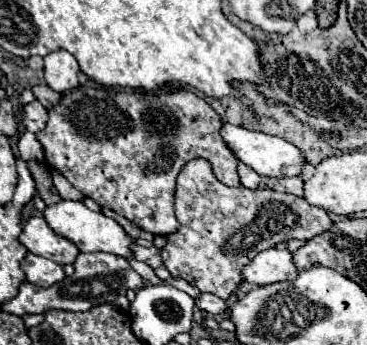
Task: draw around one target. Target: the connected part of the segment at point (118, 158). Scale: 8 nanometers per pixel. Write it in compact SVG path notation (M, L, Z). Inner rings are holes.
M79 85L73 91L65 91L61 95L61 101L53 109L49 109L47 125L43 131L35 133L35 137L43 145L45 165L49 169L59 171L85 197L93 199L103 209L111 209L117 215L123 215L143 231L149 231L153 235L171 235L179 229L179 221L175 217L173 207L173 195L175 179L183 163L195 157L203 157L213 165L213 173L223 185L241 185L237 175L239 159L223 141L219 133L221 125L223 121L213 111L213 107L187 89L141 93Z

